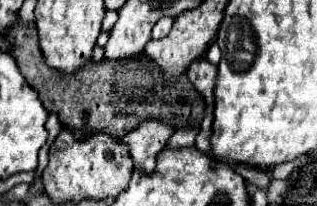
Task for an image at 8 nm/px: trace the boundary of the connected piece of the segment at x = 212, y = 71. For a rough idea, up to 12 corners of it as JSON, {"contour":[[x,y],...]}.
{"contour":[[200,56],[186,74],[214,108],[214,84],[218,66]]}

